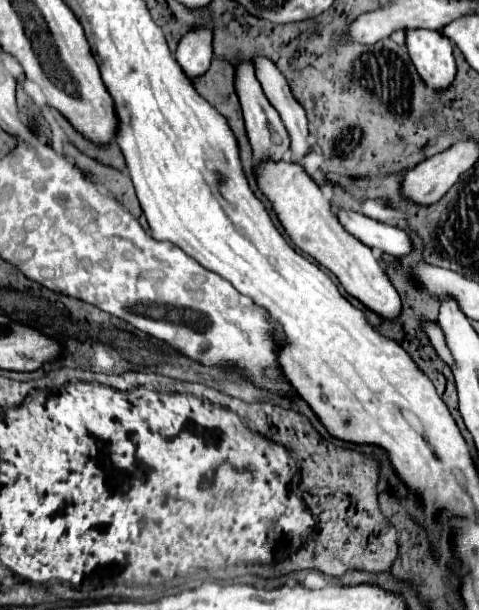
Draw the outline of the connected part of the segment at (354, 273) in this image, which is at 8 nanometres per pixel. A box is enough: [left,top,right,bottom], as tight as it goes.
[256,162,402,318]

